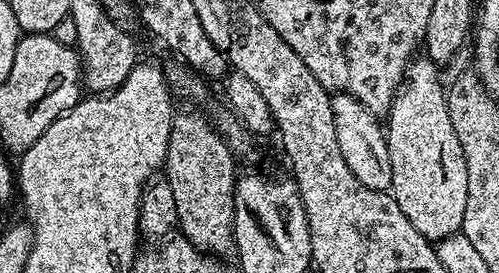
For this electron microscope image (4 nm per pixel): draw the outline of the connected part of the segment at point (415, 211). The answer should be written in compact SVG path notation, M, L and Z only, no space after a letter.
M428 56L415 57L384 122L392 164L389 193L400 204L400 212L412 220L412 228L432 244L459 233L464 208L468 208L468 164L456 128L452 128L452 116L448 116L447 91L438 79L438 70L439 63Z

